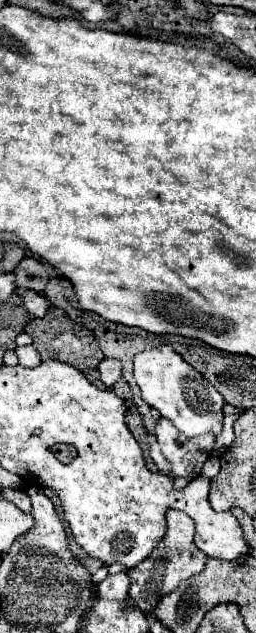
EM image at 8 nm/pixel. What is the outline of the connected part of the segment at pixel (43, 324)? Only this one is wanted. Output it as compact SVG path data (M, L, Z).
M49 307L47 315L43 319L33 319L25 325L25 333L33 339L33 345L35 349L41 353L41 359L47 361L47 359L59 359L59 361L67 361L67 363L73 363L75 367L79 367L85 377L99 389L105 389L105 385L101 383L99 379L99 369L97 365L101 363L103 359L103 353L101 349L97 347L97 341L93 339L91 331L75 321L71 321L61 309L55 309L55 307Z

